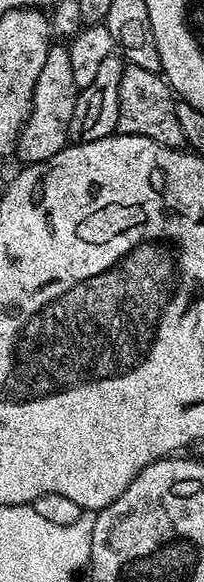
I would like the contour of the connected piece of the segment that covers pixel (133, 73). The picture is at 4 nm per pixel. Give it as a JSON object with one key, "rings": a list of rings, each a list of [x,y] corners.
{"rings":[[[139,65],[126,66],[123,81],[119,85],[119,121],[116,134],[151,137],[164,147],[185,147],[183,129],[177,116],[178,100],[175,92],[158,72],[139,69]]]}

